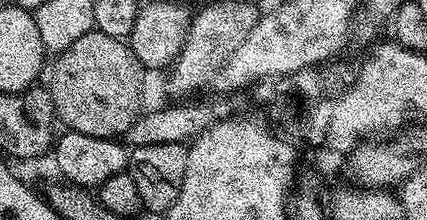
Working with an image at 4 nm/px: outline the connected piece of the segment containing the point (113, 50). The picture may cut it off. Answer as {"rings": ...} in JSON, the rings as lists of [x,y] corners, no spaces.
{"rings":[[[90,30],[81,40],[69,44],[54,59],[55,67],[51,70],[51,99],[55,105],[55,117],[64,122],[67,130],[85,132],[85,136],[101,136],[102,138],[122,139],[133,128],[139,119],[143,106],[143,65],[137,60],[130,45],[122,38],[105,36],[105,32]]]}

